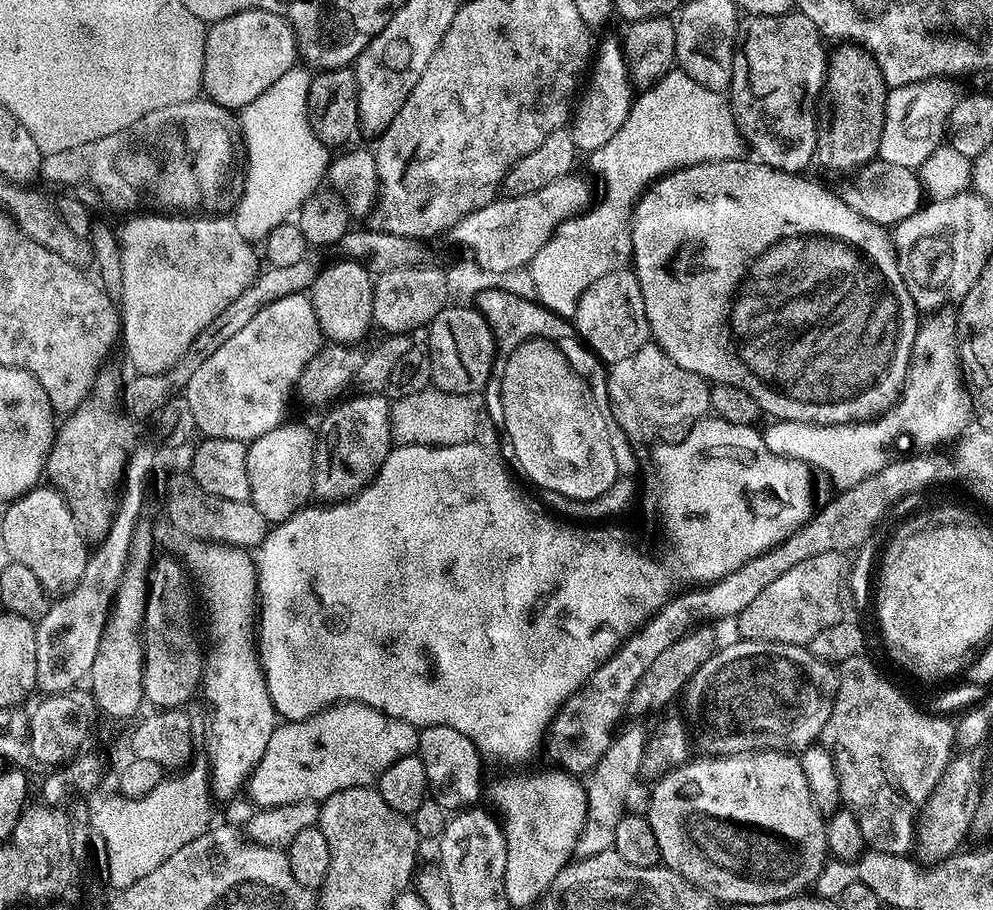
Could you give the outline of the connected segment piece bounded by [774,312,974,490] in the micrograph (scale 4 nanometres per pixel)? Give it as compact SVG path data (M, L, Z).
M953 313L932 316L925 324L923 321L916 332L912 365L908 367L904 390L889 412L858 424L800 424L796 420L776 420L779 451L792 458L812 456L811 463L832 479L833 489L843 490L862 482L862 478L870 478L870 474L878 474L878 470L892 463L897 454L911 453L912 444L934 446L938 440L948 442L953 439L951 436L959 437L969 427L968 420L970 424L974 413L962 383L957 345Z

